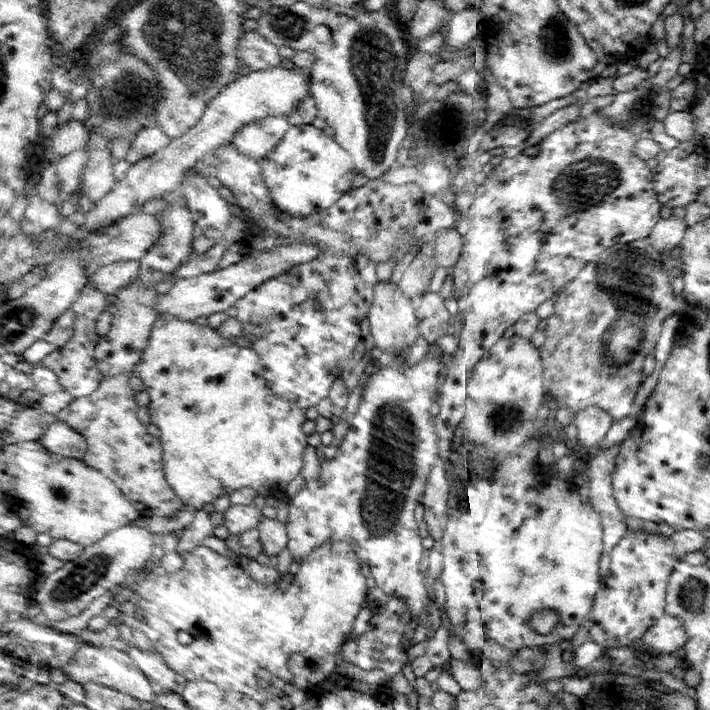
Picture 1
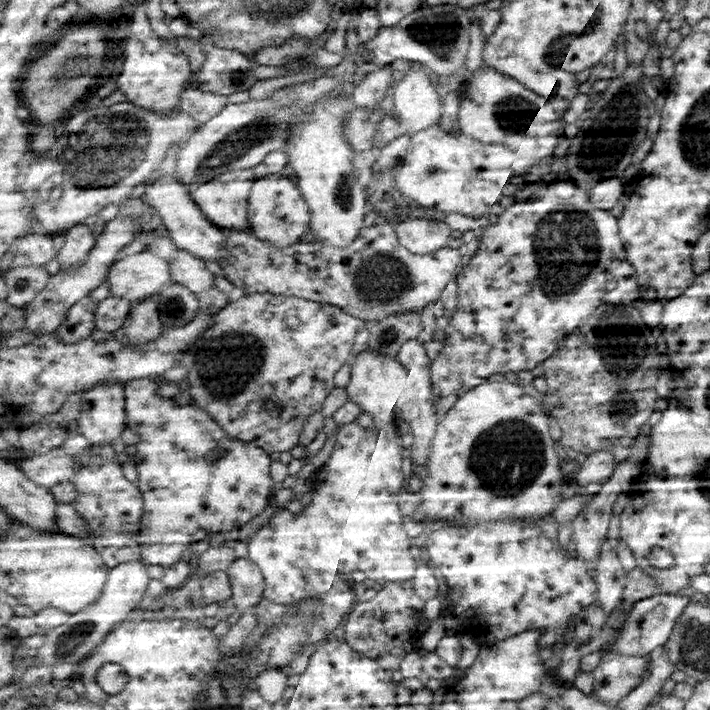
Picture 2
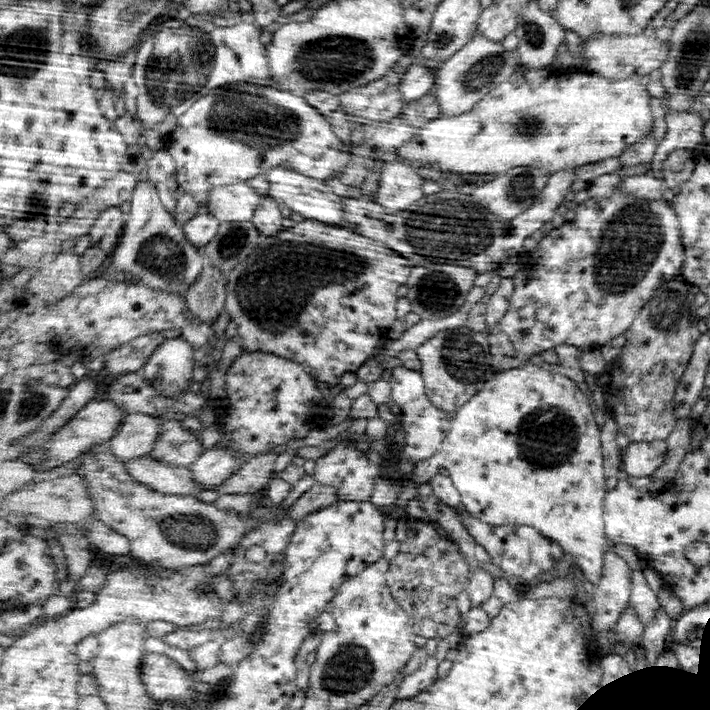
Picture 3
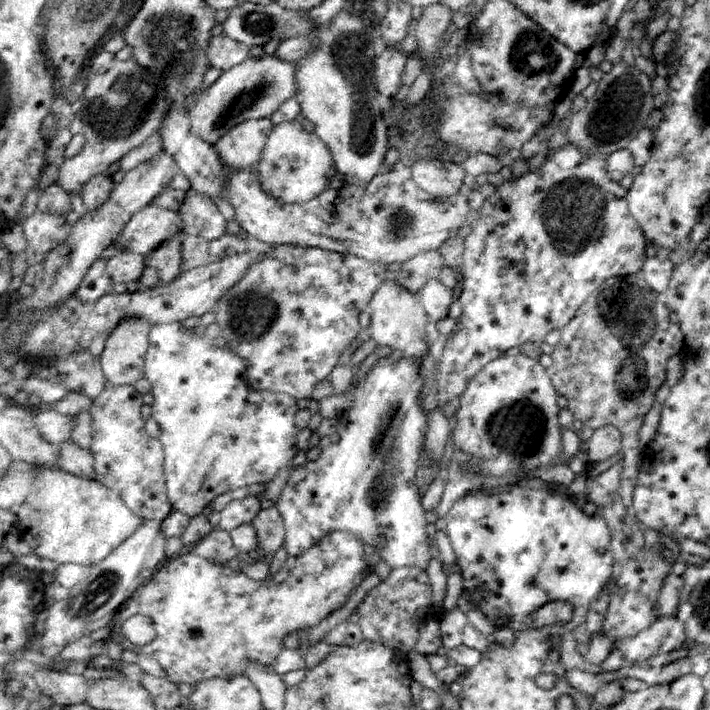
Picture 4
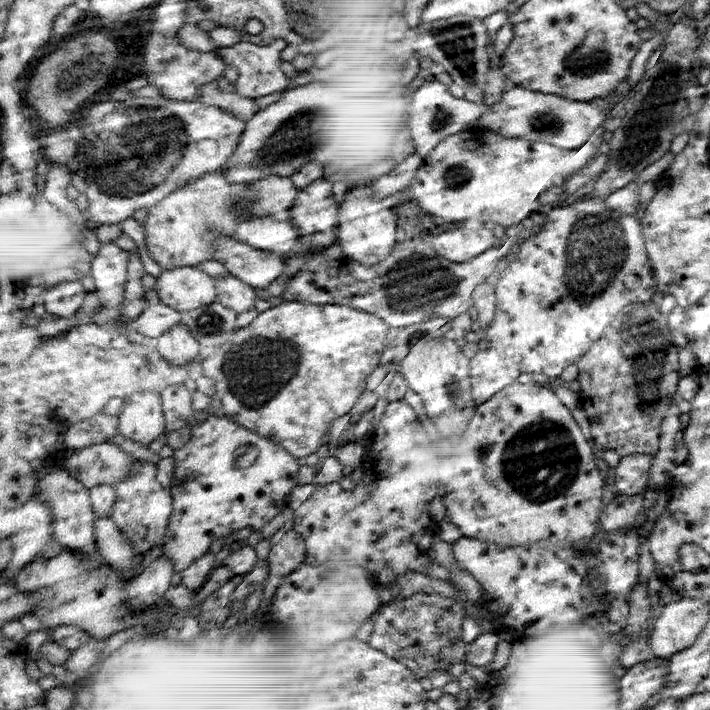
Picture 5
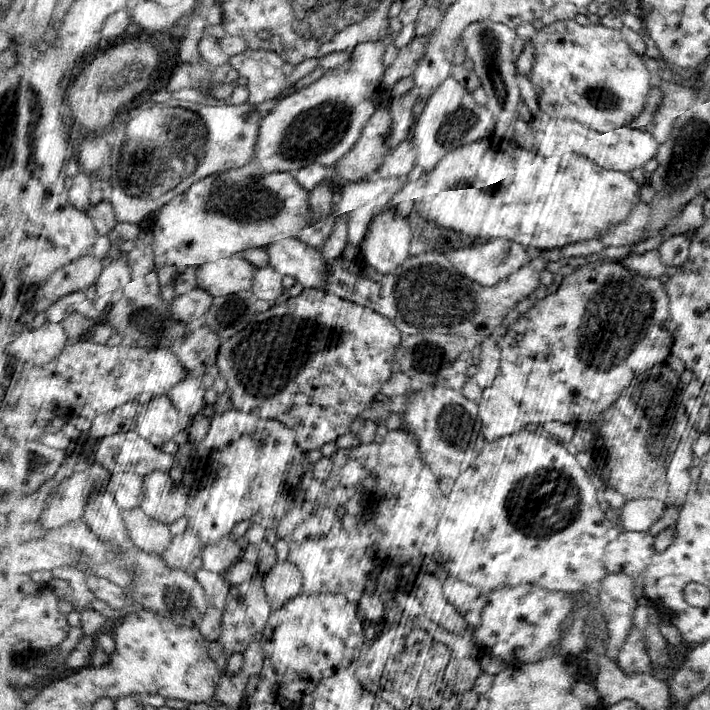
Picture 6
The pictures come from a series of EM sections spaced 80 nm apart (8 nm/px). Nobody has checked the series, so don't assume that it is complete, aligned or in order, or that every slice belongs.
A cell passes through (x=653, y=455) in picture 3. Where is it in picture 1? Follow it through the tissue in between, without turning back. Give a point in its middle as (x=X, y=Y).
(x=591, y=426)

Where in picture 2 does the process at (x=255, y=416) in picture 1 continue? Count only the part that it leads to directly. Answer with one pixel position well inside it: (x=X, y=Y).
(x=197, y=484)

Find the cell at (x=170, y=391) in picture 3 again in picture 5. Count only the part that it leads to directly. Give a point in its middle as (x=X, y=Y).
(x=143, y=420)

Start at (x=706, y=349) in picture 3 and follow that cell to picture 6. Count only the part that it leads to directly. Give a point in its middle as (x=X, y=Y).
(x=679, y=469)

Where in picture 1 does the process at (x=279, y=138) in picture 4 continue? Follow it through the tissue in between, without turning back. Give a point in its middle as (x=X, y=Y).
(x=308, y=173)

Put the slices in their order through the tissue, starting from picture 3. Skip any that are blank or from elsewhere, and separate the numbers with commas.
3, 6, 5, 2, 4, 1

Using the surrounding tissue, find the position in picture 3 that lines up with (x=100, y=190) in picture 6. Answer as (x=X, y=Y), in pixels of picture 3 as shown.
(x=127, y=103)

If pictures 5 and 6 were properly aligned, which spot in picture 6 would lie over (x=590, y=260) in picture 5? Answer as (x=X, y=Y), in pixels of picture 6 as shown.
(x=613, y=318)

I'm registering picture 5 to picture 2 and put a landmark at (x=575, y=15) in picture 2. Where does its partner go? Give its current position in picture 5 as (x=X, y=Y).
(x=601, y=21)

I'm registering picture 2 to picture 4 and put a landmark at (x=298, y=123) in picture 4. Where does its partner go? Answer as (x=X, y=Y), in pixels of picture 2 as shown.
(x=280, y=176)

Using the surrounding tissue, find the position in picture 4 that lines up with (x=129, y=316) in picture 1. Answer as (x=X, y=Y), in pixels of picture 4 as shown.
(x=129, y=314)

